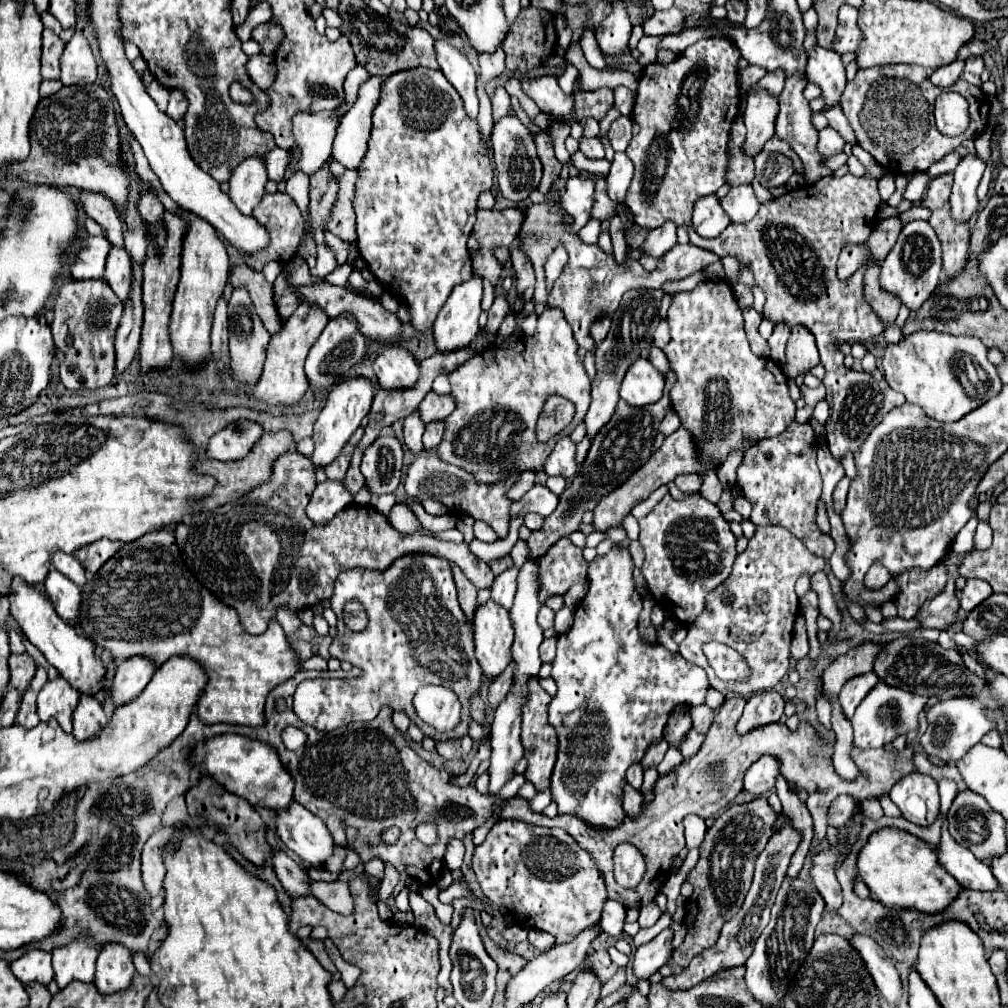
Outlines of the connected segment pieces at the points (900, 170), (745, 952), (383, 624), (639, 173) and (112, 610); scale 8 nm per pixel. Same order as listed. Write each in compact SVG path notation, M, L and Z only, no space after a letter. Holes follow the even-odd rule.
M879 66L859 70L855 80L847 82L847 88L841 96L841 108L849 124L855 130L857 142L865 148L883 170L891 174L915 174L927 170L931 164L945 158L953 152L963 140L977 138L987 126L989 98L981 88L971 86L963 80L951 86L953 92L959 92L969 102L969 128L959 136L943 136L935 128L933 102L941 90L931 84L929 76L933 70L921 66Z
M787 822L779 832L775 832L771 836L771 840L767 842L765 850L759 854L759 858L755 862L755 878L753 878L753 884L751 884L745 900L743 900L743 906L729 922L725 922L725 926L721 928L721 936L719 936L717 944L707 948L707 950L703 950L701 954L697 954L691 960L691 964L681 974L663 978L663 984L667 988L671 988L671 990L687 990L687 988L691 988L691 986L715 976L721 970L735 968L735 966L741 966L741 964L747 962L747 958L753 952L755 940L759 938L759 934L763 932L763 928L769 922L771 906L775 902L775 896L779 892L779 886L781 886L783 878L787 876L787 868L791 864L791 856L797 850L797 846L799 846L799 834L791 826L791 822Z
M407 554L405 558L395 560L387 570L373 572L373 570L345 570L339 574L335 582L335 594L331 596L331 610L337 614L337 636L333 638L331 654L337 660L347 660L361 670L357 678L349 680L305 680L297 686L293 694L293 712L295 716L315 730L331 732L349 722L371 722L383 706L391 706L393 710L403 710L411 722L415 722L425 734L439 740L449 740L445 734L435 732L427 726L413 708L413 696L419 686L425 684L439 684L451 688L463 706L469 706L469 698L473 692L479 692L481 684L481 666L475 660L473 648L473 626L467 622L465 614L457 602L457 590L451 574L451 564L445 558L435 558L429 554ZM349 600L359 600L367 614L369 626L363 632L351 632L343 622L343 604Z
M719 37L705 38L689 46L673 62L655 62L641 70L631 116L631 120L639 126L639 134L633 136L631 144L625 150L625 154L635 164L635 176L623 200L637 226L653 230L663 222L675 222L677 226L691 228L691 210L695 200L699 196L717 192L721 184L725 184L727 142L739 113L737 64L740 57L741 53L734 43Z
M163 528L143 538L125 544L119 554L115 554L103 568L87 580L83 586L83 602L81 602L81 620L77 630L89 636L93 642L111 652L115 660L127 660L129 656L149 656L161 666L173 654L185 654L199 660L209 676L207 688L203 692L203 702L197 702L197 714L205 724L239 724L239 726L263 726L265 722L265 700L267 694L293 678L301 660L297 650L293 650L287 642L287 636L281 624L273 618L267 632L259 636L251 636L243 630L239 622L239 614L221 604L217 598L209 594L187 570L177 552L173 530Z

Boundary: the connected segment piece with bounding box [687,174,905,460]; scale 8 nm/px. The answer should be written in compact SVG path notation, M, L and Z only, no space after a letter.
M845 174L843 178L821 178L815 184L805 184L799 190L773 198L759 208L751 222L731 222L717 238L703 238L695 230L687 230L691 244L711 250L719 258L737 256L743 266L751 264L759 288L767 294L765 318L771 322L785 320L789 326L801 324L815 336L825 368L825 400L831 412L825 436L837 460L845 452L855 452L889 410L905 404L903 394L895 392L885 380L877 382L865 372L859 378L857 372L847 370L843 366L843 352L839 352L839 346L847 340L871 340L883 332L883 324L863 298L863 272L867 264L845 282L835 274L841 248L869 238L881 202L875 178Z

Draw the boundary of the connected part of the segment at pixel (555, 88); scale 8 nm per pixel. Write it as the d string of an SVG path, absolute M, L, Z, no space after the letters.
M541 76L529 84L523 84L523 92L529 94L541 112L547 112L555 118L571 118L573 96L567 96L555 76Z

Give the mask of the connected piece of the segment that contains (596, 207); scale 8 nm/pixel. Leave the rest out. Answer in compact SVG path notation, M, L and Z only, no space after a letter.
M581 172L583 178L593 178L597 188L595 188L595 204L593 204L593 210L591 210L591 218L593 220L611 220L613 216L617 216L617 210L615 210L615 202L609 200L605 188L607 188L607 182L605 182L605 176L593 176L589 172Z

